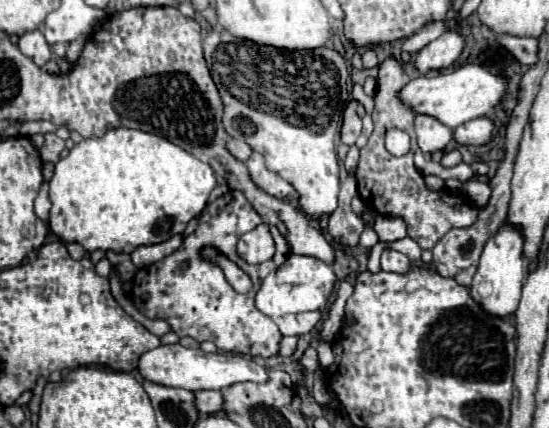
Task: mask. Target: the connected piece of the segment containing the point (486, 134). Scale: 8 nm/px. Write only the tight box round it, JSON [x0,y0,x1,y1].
[454,118,494,146]

